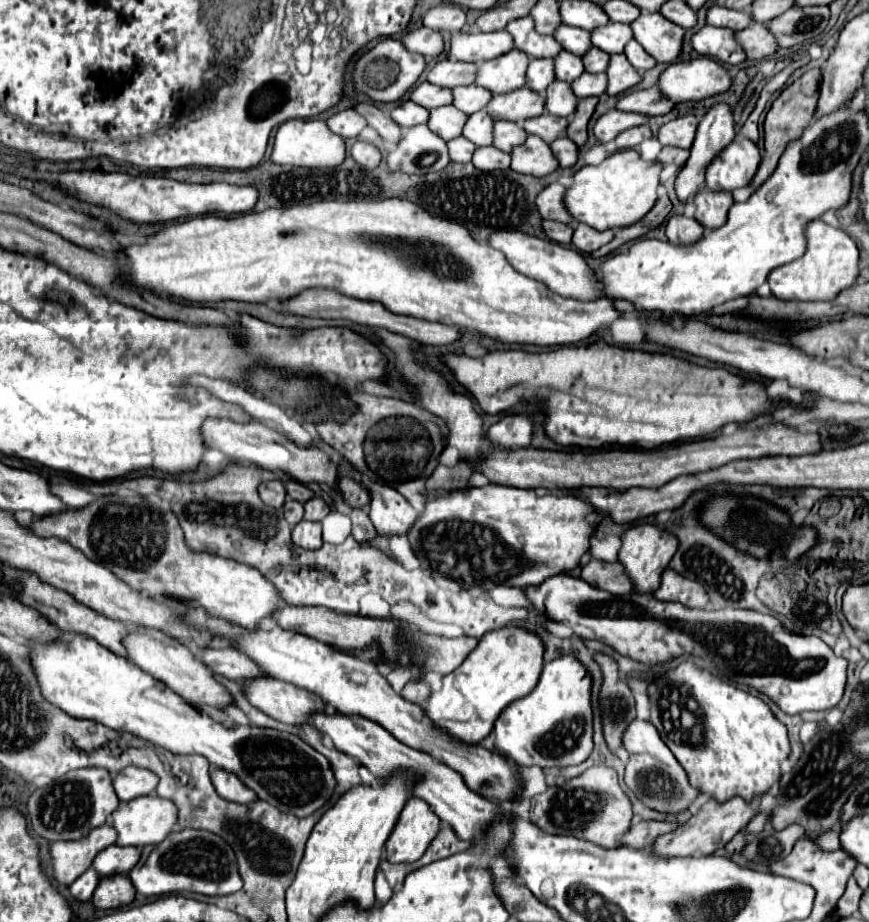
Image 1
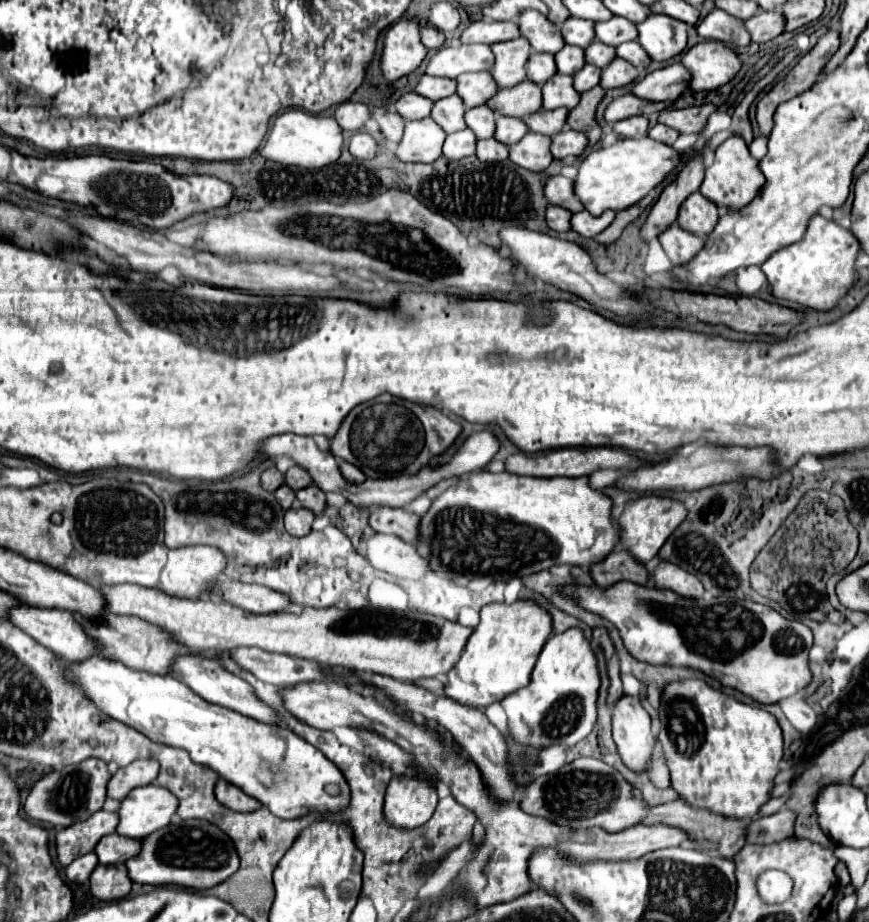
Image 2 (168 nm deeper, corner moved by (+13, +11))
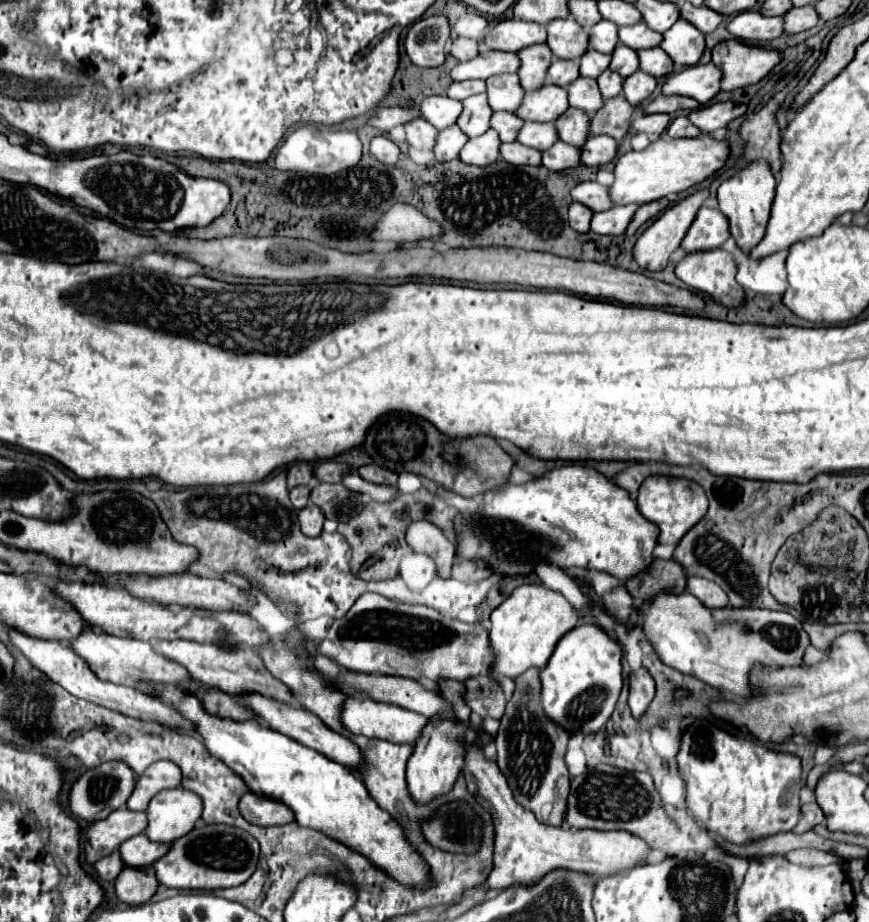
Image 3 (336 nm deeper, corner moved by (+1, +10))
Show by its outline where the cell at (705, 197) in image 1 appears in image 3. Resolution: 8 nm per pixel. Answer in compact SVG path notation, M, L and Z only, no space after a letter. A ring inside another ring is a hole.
M700 207L694 223L690 225L690 231L686 233L686 239L682 241L682 249L692 251L706 251L720 247L730 237L728 219L720 209Z

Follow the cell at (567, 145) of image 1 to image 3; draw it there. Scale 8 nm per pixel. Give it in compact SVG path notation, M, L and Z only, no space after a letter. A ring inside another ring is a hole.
M588 137L580 147L580 163L588 167L598 167L614 159L618 143L610 137Z

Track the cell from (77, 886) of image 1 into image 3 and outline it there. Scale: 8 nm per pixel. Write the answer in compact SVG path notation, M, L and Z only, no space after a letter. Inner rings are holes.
M112 851L110 855L98 859L98 863L94 863L92 867L94 867L94 871L98 873L98 877L100 877L102 881L114 881L116 875L122 871L124 863L122 863L122 859L120 859L120 853L118 853L118 851Z

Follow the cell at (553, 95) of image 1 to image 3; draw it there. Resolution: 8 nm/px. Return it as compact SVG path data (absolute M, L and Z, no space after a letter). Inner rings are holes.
M578 77L574 83L568 85L568 101L570 101L570 107L576 107L576 109L582 109L586 113L596 113L600 107L602 107L602 95L598 91L598 85L596 85L596 79L590 79L590 77Z

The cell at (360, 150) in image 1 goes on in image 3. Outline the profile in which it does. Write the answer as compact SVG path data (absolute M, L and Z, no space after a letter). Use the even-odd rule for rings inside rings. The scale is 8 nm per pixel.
M380 135L380 137L374 137L370 141L370 155L376 157L378 161L382 161L382 163L396 163L398 157L400 157L400 149L394 141Z

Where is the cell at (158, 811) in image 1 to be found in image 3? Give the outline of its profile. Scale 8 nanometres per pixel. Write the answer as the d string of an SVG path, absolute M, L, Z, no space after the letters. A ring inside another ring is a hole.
M182 787L176 789L164 789L158 795L154 795L148 803L146 815L148 815L148 827L146 827L146 837L156 843L172 843L180 835L186 835L194 823L200 819L202 813L202 799L194 795L192 791L186 791Z

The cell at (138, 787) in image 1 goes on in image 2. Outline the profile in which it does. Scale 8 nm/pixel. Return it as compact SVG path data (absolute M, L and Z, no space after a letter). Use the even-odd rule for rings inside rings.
M136 760L126 768L118 768L112 780L108 782L108 798L122 802L130 794L130 790L152 784L158 772L160 764L156 760Z

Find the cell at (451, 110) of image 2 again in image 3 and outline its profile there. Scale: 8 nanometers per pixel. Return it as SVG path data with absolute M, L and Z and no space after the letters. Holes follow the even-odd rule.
M486 93L480 95L472 95L470 99L462 101L462 115L458 117L456 125L468 135L468 137L478 137L482 135L486 129L490 129L488 121L492 115L492 109L486 101Z

